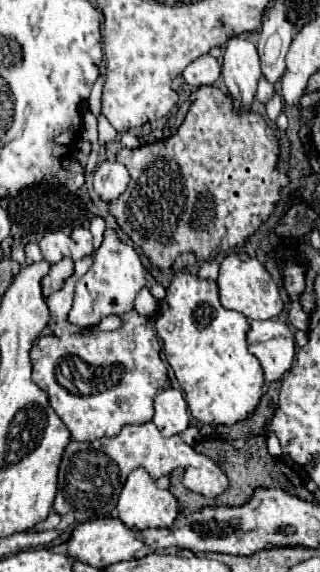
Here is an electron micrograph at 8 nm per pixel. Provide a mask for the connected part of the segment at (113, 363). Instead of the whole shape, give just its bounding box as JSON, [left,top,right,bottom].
[31,216,171,441]

